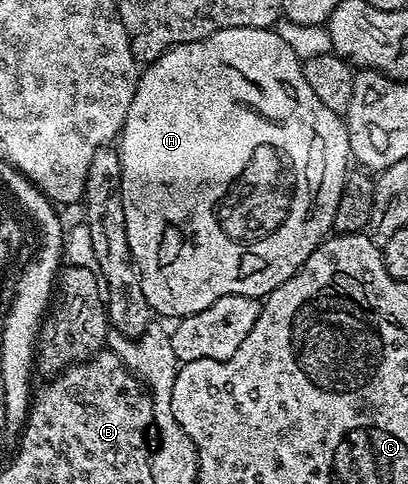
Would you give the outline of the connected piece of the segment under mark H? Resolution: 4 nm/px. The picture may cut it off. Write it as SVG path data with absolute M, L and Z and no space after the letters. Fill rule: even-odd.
M230 28L229 30L217 30L203 40L189 42L188 44L178 44L176 48L162 52L153 63L146 65L140 71L137 90L133 94L133 102L129 106L129 114L123 123L123 131L118 137L117 147L119 149L119 161L121 162L121 186L119 187L119 193L121 194L121 202L125 210L125 234L129 242L129 250L131 251L135 270L139 273L141 294L145 294L145 302L151 307L152 313L159 315L160 312L163 316L175 316L174 318L197 314L201 310L205 310L205 306L213 306L213 302L217 302L217 298L225 298L226 296L265 298L274 288L284 284L302 266L305 258L309 258L309 254L313 254L315 247L328 239L335 222L335 215L337 214L337 202L341 198L341 190L347 181L349 171L347 160L350 161L352 159L351 143L349 142L349 134L347 133L347 125L344 117L329 110L327 106L318 100L317 94L313 94L312 88L309 87L309 82L305 82L303 66L297 58L297 54L293 54L293 50L289 50L285 38L281 38L278 31L270 28Z

